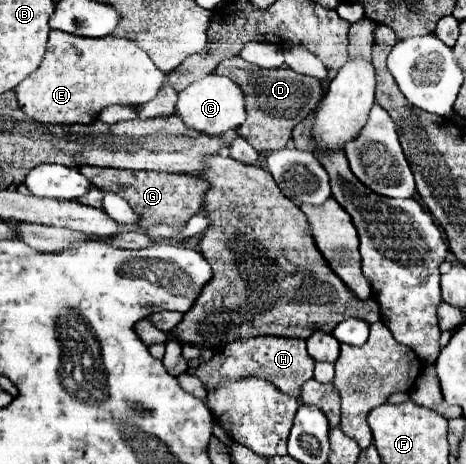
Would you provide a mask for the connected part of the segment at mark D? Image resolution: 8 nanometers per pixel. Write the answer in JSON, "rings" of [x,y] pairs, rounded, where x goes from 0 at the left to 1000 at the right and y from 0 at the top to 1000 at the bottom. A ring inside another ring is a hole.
{"rings":[[[498,125],[472,134],[464,159],[494,164],[524,190],[528,203],[528,263],[511,276],[511,284],[554,323],[554,328],[588,328],[614,319],[618,302],[627,297],[627,276],[644,267],[687,220],[691,211],[691,181],[682,168],[665,168],[652,159],[631,155],[627,147],[588,147],[571,151],[528,134],[524,125]]]}

